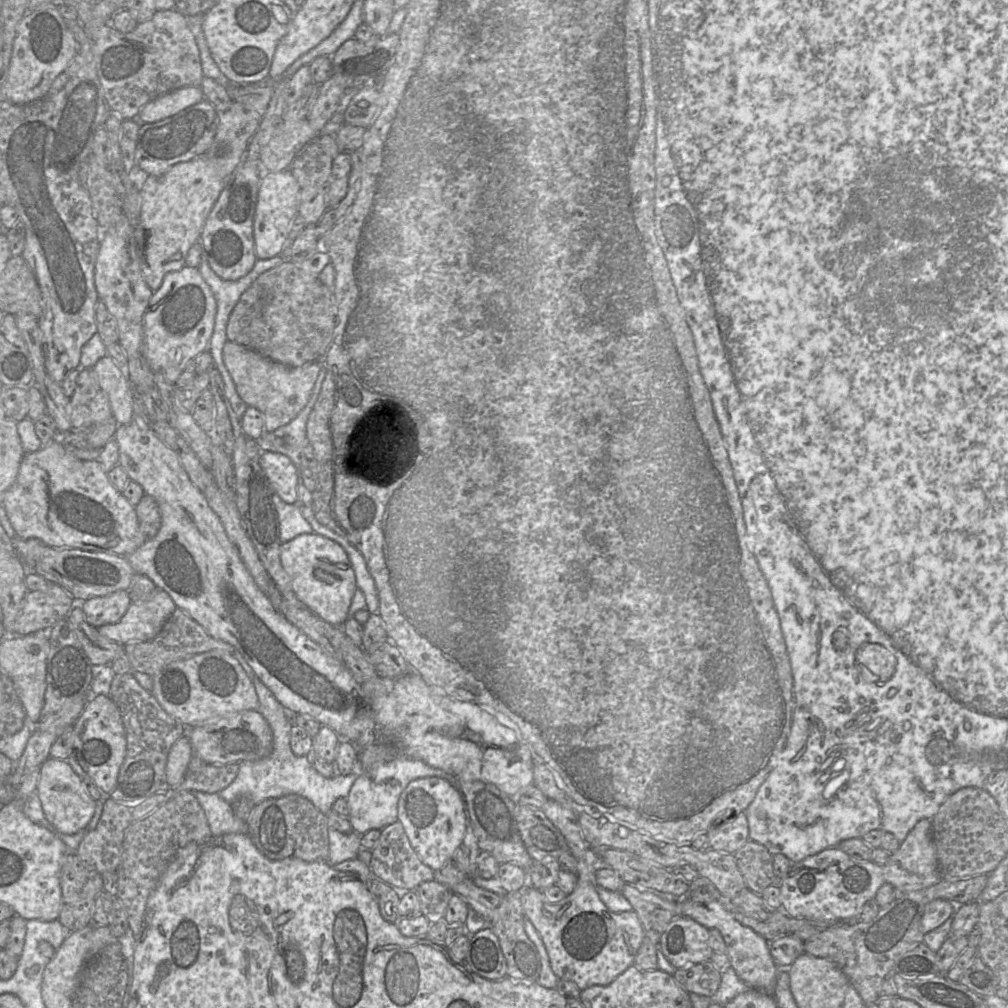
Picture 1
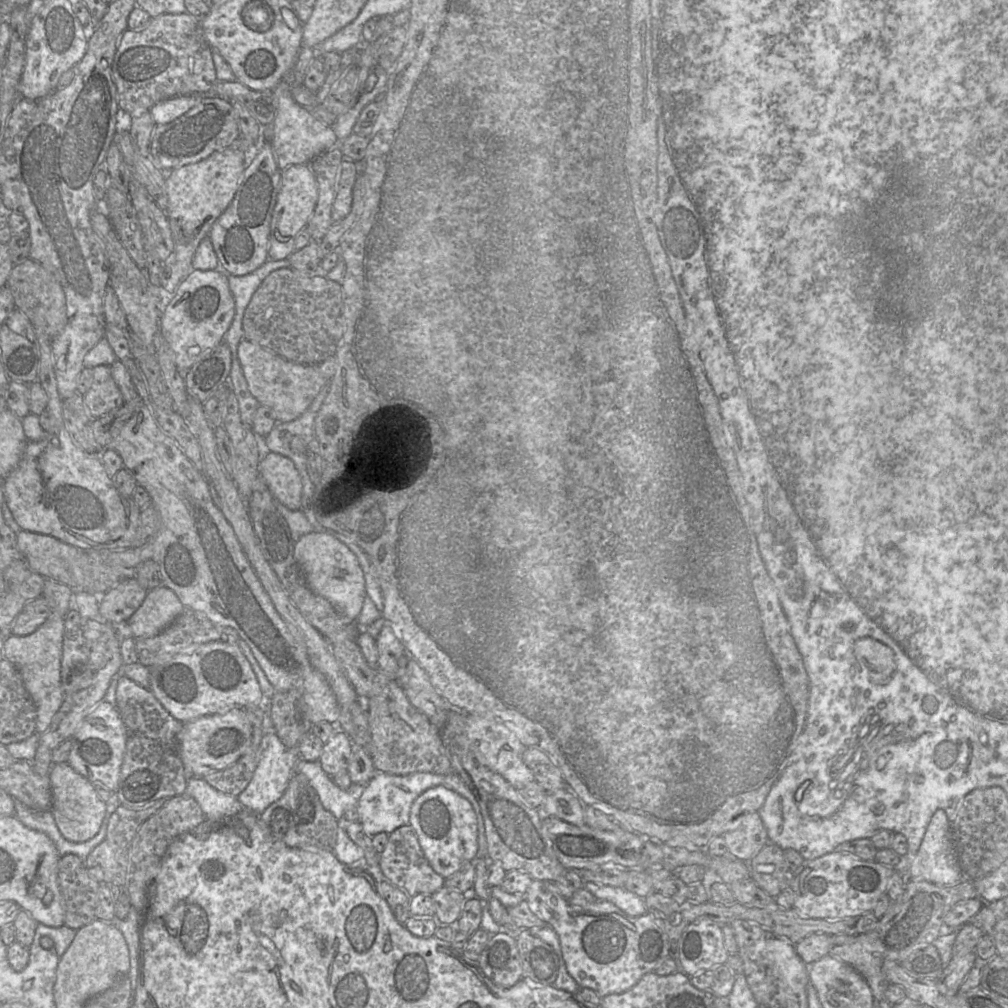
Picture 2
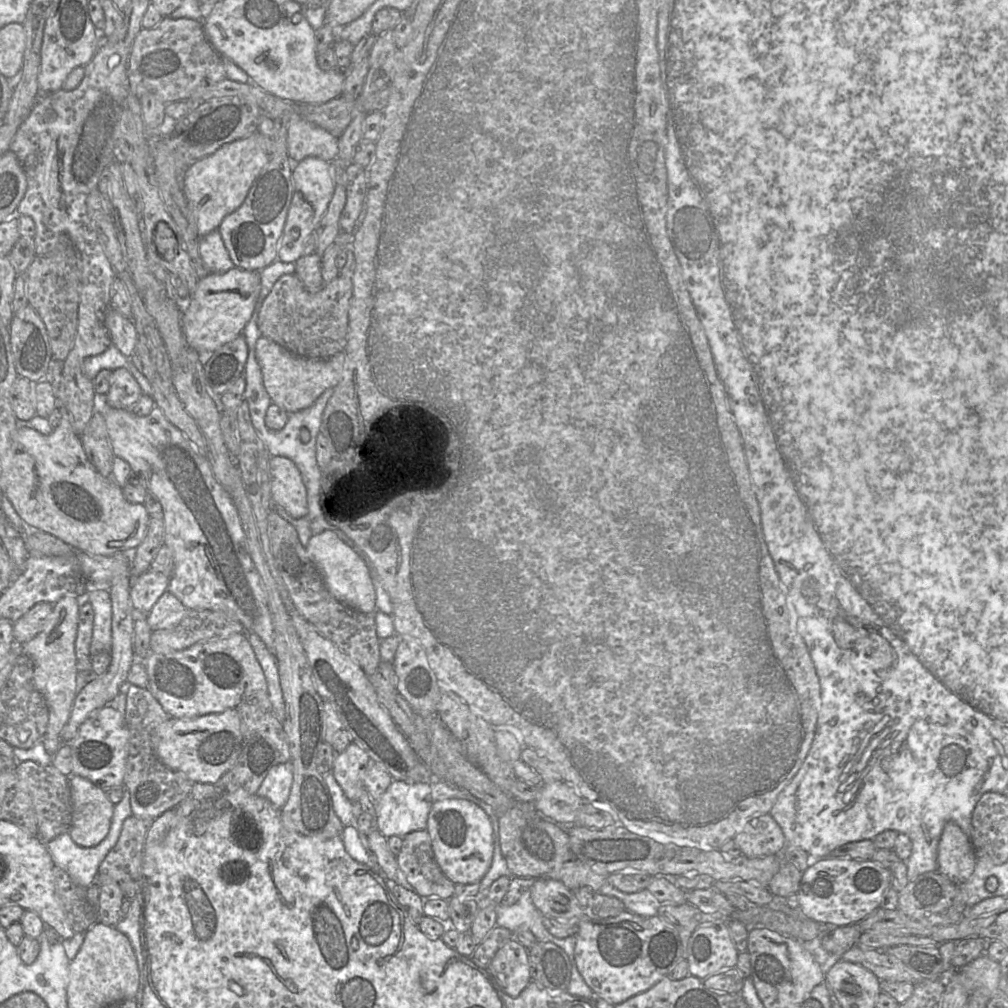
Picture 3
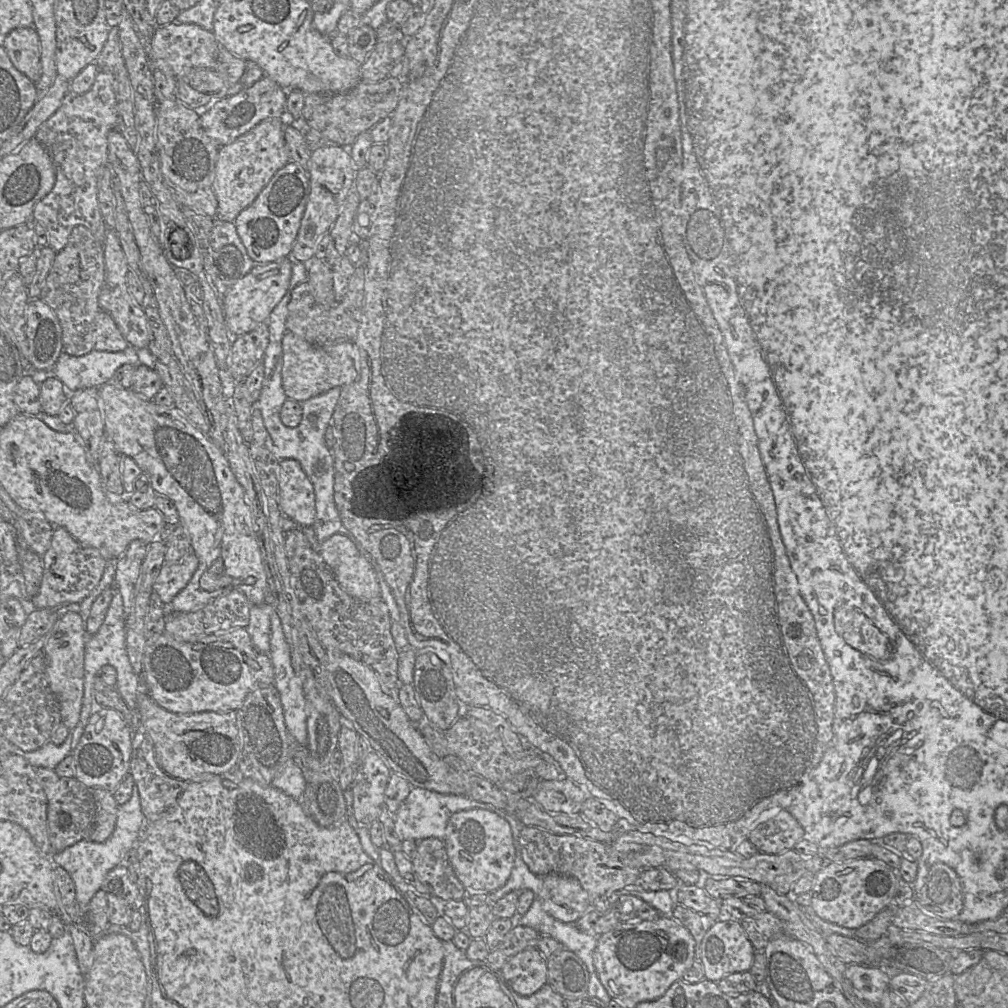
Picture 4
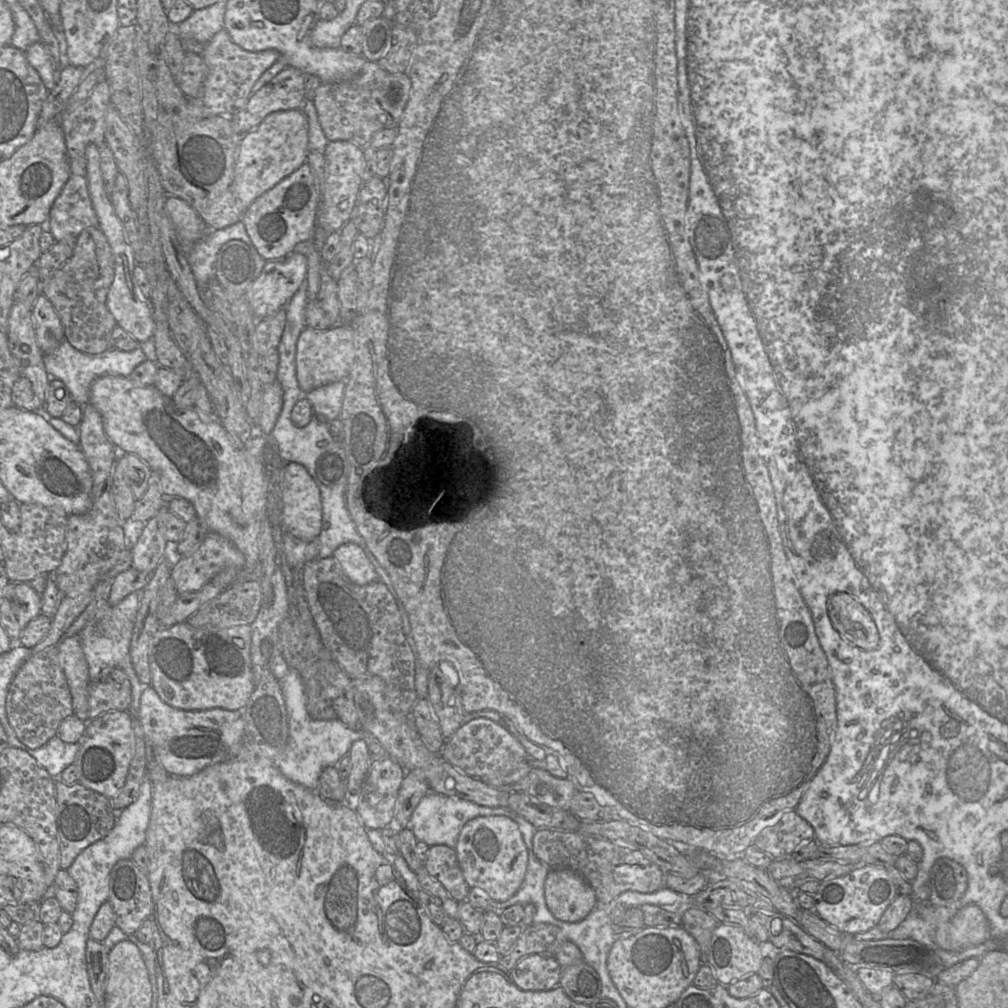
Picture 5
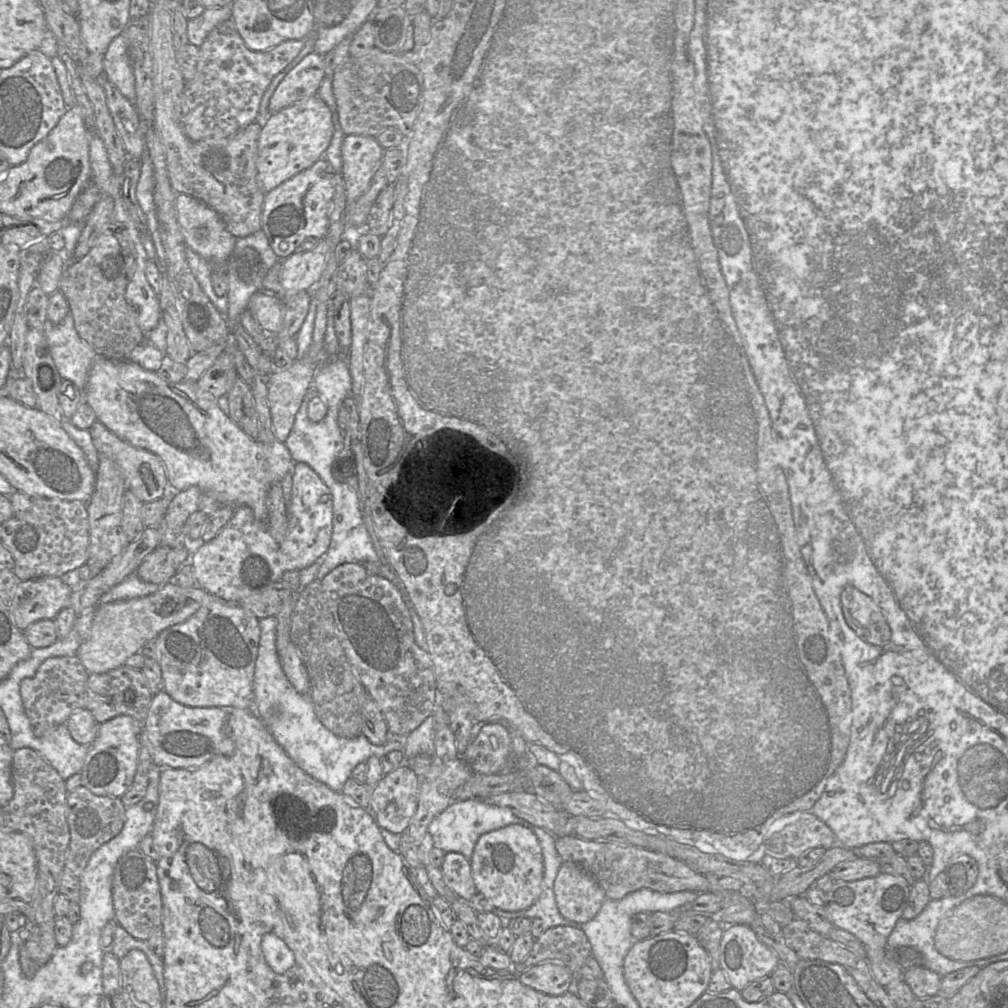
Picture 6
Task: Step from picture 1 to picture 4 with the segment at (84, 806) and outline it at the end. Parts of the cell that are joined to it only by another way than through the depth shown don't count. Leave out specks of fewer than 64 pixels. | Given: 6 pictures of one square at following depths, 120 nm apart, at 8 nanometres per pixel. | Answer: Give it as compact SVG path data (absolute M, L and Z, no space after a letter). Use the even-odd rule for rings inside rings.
M91 788L91 792L96 805L96 813L89 840L104 842L115 828L119 805L115 801L113 793L105 789Z

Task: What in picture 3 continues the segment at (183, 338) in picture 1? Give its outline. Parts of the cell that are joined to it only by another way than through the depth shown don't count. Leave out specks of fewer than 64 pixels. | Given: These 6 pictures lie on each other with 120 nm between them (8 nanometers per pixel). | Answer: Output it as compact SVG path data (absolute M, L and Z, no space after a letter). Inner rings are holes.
M237 267L224 273L211 273L199 279L181 313L181 326L186 344L200 355L210 355L241 336L252 318L260 290L260 273Z

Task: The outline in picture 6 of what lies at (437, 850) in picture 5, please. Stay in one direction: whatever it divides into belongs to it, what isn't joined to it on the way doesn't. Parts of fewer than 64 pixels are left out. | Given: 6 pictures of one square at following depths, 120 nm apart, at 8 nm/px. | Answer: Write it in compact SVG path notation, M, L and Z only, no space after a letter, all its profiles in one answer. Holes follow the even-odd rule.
M446 853L440 870L446 885L461 898L470 901L478 892L472 877L470 860L461 853Z

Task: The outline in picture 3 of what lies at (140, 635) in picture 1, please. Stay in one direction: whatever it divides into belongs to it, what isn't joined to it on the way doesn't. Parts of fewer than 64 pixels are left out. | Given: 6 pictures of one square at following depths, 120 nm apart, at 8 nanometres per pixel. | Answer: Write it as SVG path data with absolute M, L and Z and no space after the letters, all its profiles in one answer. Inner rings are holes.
M166 591L147 613L146 620L152 631L170 629L184 618L187 611L173 594Z

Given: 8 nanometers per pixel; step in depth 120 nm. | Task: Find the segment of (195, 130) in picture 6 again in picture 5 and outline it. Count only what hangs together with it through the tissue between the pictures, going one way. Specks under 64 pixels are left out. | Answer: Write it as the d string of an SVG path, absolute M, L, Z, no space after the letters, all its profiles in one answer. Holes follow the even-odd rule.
M224 28L205 45L201 56L207 66L207 75L201 96L191 100L201 102L203 114L211 117L231 117L238 109L243 108L251 96L255 82L281 57L278 51L272 49L260 52L243 50L232 41Z

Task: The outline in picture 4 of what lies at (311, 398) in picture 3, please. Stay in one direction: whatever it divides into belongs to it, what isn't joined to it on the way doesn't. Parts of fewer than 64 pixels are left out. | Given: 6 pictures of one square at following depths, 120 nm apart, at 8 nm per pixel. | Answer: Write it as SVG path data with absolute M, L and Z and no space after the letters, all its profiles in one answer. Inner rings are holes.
M291 332L282 339L282 386L287 399L297 402L353 382L360 371L361 352L355 342L345 341L328 346L313 345Z

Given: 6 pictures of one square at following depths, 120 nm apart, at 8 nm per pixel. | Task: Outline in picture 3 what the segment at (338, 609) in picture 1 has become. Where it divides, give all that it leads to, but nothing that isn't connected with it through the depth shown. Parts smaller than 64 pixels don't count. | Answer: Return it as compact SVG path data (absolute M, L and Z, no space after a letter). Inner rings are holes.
M324 531L313 535L305 549L319 568L324 583L334 598L363 613L375 613L378 610L375 589L366 563L334 532Z

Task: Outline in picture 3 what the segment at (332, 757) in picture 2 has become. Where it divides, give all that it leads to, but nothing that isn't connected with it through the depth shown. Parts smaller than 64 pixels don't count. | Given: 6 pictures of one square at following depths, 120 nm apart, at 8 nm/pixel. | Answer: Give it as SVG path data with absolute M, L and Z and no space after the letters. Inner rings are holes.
M353 741L334 759L331 773L352 802L355 802L360 797L360 792L365 789L364 775L369 760L368 754Z

